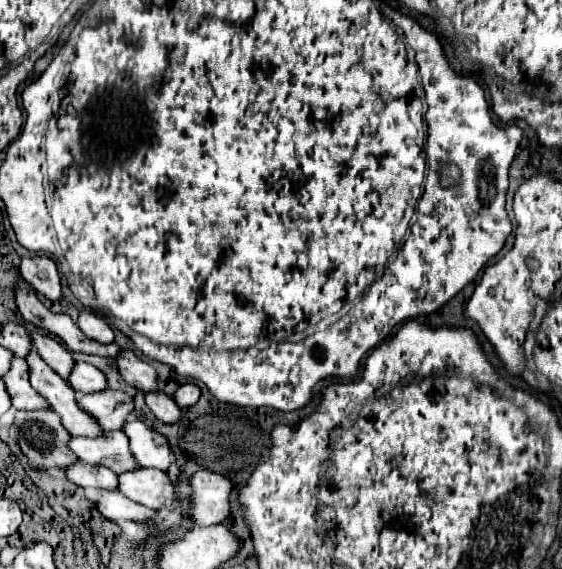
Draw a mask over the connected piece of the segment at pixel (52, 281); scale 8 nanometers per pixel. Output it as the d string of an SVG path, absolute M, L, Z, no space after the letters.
M34 256L34 258L22 258L20 264L20 276L42 296L48 300L60 300L62 298L62 286L60 286L60 274L54 264L54 260L46 256Z

